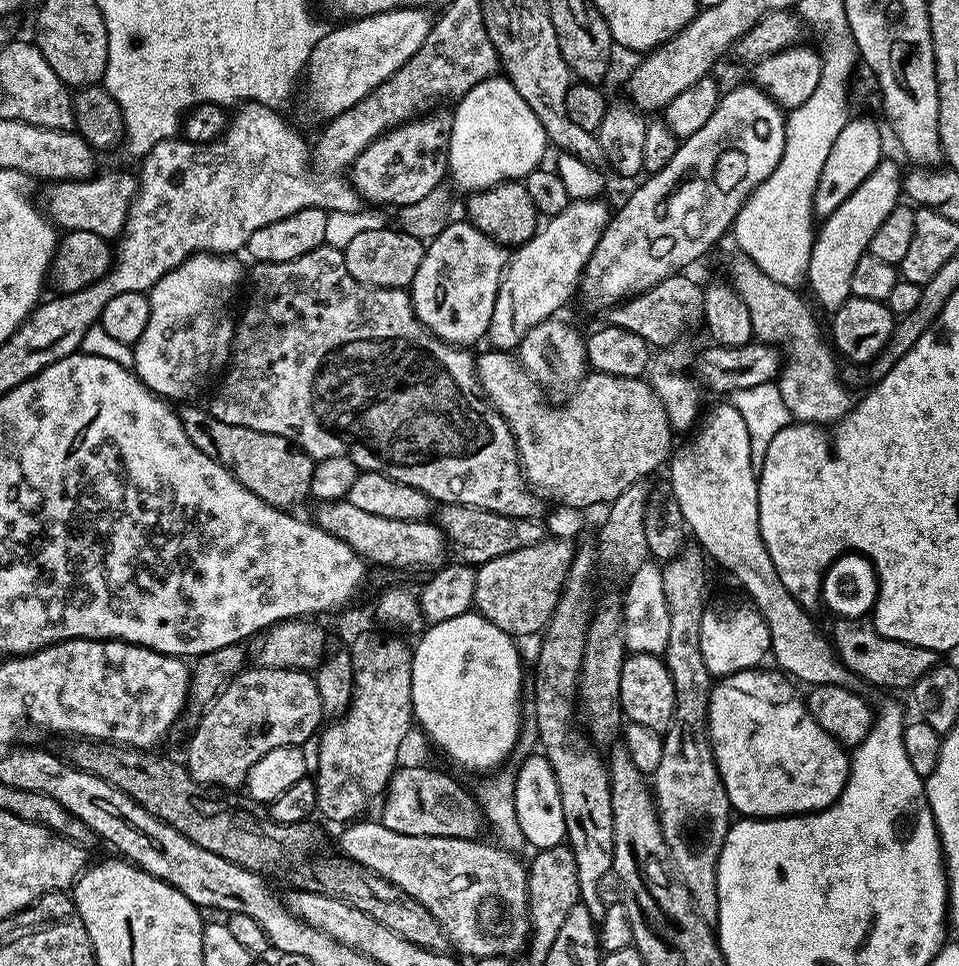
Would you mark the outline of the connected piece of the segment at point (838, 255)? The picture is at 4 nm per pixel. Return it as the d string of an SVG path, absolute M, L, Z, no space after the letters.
M888 158L881 159L880 165L846 198L834 212L825 217L819 225L812 241L812 257L808 263L807 287L812 287L812 296L825 308L828 314L837 312L852 295L850 278L858 267L858 258L862 258L870 246L870 238L878 231L878 226L886 222L890 210L894 210L902 200L902 168Z

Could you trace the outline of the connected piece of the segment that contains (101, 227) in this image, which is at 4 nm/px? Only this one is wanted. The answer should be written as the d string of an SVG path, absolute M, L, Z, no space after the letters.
M102 172L86 180L62 180L45 187L48 189L44 192L42 208L57 229L64 232L90 230L105 238L116 238L123 233L128 211L136 196L137 177L128 172Z

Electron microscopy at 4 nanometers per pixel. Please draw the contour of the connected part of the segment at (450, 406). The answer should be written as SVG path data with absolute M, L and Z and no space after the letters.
M323 243L320 247L310 250L306 254L302 254L298 258L294 258L290 262L270 262L269 264L261 264L259 262L253 263L250 268L250 280L252 276L252 293L248 296L248 305L244 308L244 313L239 313L236 320L236 337L232 339L232 354L228 362L228 367L223 373L222 379L219 381L220 389L216 392L216 397L210 403L210 410L214 414L214 418L218 418L222 422L230 422L230 426L246 426L250 430L258 430L266 434L278 434L282 438L286 438L291 444L301 448L302 451L308 453L313 461L325 460L331 456L346 455L350 458L357 470L360 472L377 472L378 474L386 474L390 478L394 478L398 482L406 482L406 486L414 486L418 490L422 490L428 496L431 496L433 501L439 502L441 505L445 504L464 504L466 507L480 507L488 511L494 511L498 514L514 515L518 518L530 519L532 517L543 517L544 508L546 508L545 501L541 500L539 496L532 493L529 485L526 483L523 471L520 466L520 455L516 449L516 440L512 436L510 426L500 413L488 403L483 390L480 388L480 379L476 376L476 361L473 353L467 348L458 348L455 344L446 344L443 340L439 340L434 333L424 325L424 323L416 317L416 311L412 305L412 297L403 288L375 288L374 286L366 286L362 282L358 282L351 274L350 270L346 270L346 262L344 261L343 251L332 248L330 245Z

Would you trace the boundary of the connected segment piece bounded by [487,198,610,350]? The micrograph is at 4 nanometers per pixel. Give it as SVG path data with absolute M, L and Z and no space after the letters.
M603 199L595 200L573 200L562 210L562 214L547 217L548 224L541 227L532 235L531 240L519 245L511 253L508 267L504 274L504 281L500 284L498 298L494 304L494 318L488 327L487 339L492 340L491 347L496 350L516 350L526 338L530 330L538 326L544 320L553 319L556 312L568 299L577 295L580 281L584 274L584 268L594 254L598 242L604 234L610 219L610 208L604 205Z

